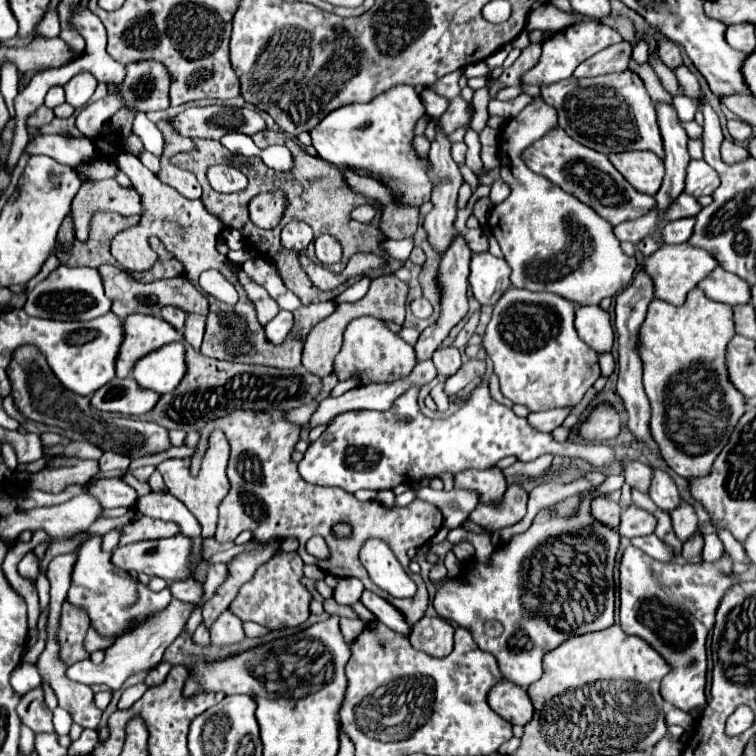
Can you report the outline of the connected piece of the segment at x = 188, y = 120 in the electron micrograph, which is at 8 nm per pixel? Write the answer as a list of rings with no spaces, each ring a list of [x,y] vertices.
[[[201,108],[201,110],[185,110],[177,114],[171,122],[183,136],[187,138],[215,138],[229,132],[241,132],[253,136],[257,132],[267,130],[265,120],[259,112],[249,108]]]

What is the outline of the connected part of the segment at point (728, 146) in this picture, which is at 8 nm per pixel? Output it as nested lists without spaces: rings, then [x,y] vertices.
[[[725,140],[723,146],[721,146],[721,156],[723,156],[725,164],[735,164],[735,162],[745,160],[745,156],[749,156],[749,152],[747,152],[743,146]]]

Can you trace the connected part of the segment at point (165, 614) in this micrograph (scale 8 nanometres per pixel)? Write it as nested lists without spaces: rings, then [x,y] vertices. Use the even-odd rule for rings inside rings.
[[[171,600],[171,604],[145,618],[145,622],[139,622],[131,632],[127,632],[125,636],[121,636],[109,650],[105,650],[105,660],[103,664],[95,666],[91,660],[85,660],[85,662],[77,662],[73,666],[67,668],[67,678],[69,680],[75,680],[75,682],[81,682],[81,684],[105,684],[109,686],[113,692],[119,690],[123,686],[123,682],[137,670],[147,670],[147,668],[153,668],[157,666],[157,662],[163,658],[163,652],[165,648],[181,634],[183,626],[187,624],[191,612],[197,608],[197,604],[191,604],[191,602],[181,602],[181,600]]]

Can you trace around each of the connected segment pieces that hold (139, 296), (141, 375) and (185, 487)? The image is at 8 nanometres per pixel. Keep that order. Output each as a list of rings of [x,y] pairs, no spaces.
[[[101,266],[99,268],[101,276],[103,276],[103,284],[105,284],[105,294],[107,298],[113,302],[111,306],[111,312],[119,318],[125,318],[133,312],[141,312],[141,314],[151,314],[151,316],[159,316],[159,310],[163,306],[177,306],[181,308],[183,312],[187,314],[207,314],[207,298],[203,292],[195,290],[187,278],[183,276],[177,276],[173,280],[155,280],[155,282],[149,282],[149,284],[141,284],[141,282],[135,282],[133,278],[129,278],[129,274],[121,268],[115,268],[115,266]]]
[[[169,342],[135,362],[131,376],[145,390],[165,394],[181,382],[185,374],[185,348],[181,342]]]
[[[213,430],[209,434],[209,442],[207,442],[207,450],[203,454],[203,462],[201,462],[201,470],[197,476],[189,474],[189,460],[165,460],[161,464],[161,476],[165,480],[165,486],[169,488],[169,492],[179,498],[191,512],[193,516],[199,520],[199,524],[203,526],[203,538],[213,538],[215,530],[217,530],[217,516],[211,514],[211,510],[217,510],[217,504],[221,502],[221,498],[227,494],[229,490],[229,482],[225,476],[225,468],[227,468],[227,460],[229,460],[229,442],[225,442],[225,434],[221,430]]]

